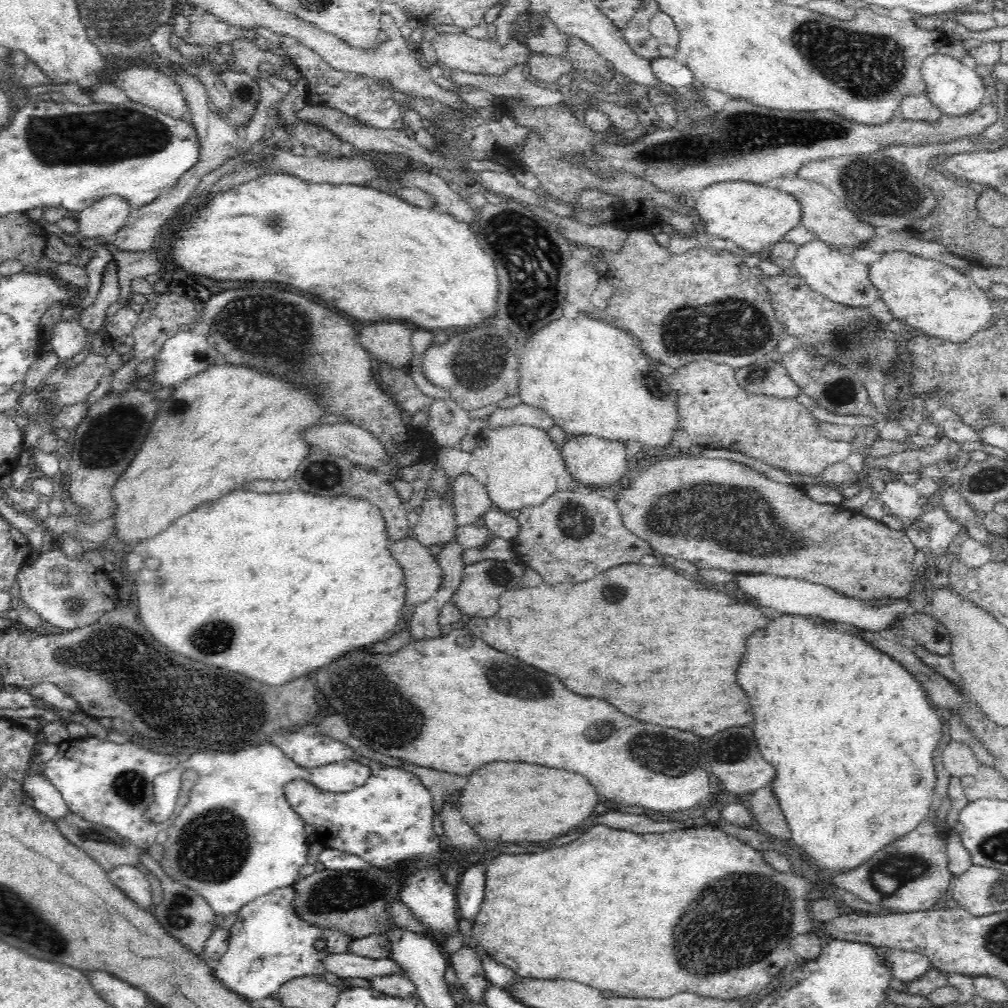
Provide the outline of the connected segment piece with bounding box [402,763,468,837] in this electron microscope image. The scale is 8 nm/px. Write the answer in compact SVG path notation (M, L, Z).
M409 763L408 766L402 766L402 769L418 775L422 779L422 783L430 789L432 793L432 800L434 800L434 832L443 837L444 827L442 821L438 818L438 812L446 800L446 796L450 796L456 790L464 790L468 784L467 776L458 776L449 772L442 772L434 770L433 768L426 768Z

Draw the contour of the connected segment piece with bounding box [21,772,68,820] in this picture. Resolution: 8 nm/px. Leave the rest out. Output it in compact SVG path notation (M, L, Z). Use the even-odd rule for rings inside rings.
M46 773L28 774L22 779L21 789L23 794L34 800L33 808L48 816L50 820L66 816L68 808L61 792L46 777Z

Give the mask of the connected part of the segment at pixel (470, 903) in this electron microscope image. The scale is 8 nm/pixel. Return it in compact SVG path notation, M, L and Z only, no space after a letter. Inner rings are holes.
M486 862L468 868L460 875L459 885L456 887L460 916L469 922L473 922L473 918L478 914L478 909L484 902L486 868Z

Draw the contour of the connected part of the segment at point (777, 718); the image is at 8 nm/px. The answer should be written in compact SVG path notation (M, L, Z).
M782 614L776 620L770 620L768 626L756 628L746 638L746 650L740 658L738 668L738 684L750 698L750 704L754 708L754 736L756 742L760 742L762 758L768 760L776 768L776 778L772 780L771 787L780 801L780 807L786 816L788 826L791 829L791 840L801 846L806 856L822 866L828 866L828 870L840 870L846 872L848 868L856 868L864 860L868 860L876 850L880 850L886 844L892 844L902 834L914 830L929 814L932 802L934 786L936 786L936 768L934 768L934 752L944 736L944 722L934 710L934 704L929 700L926 689L922 683L888 653L883 653L862 635L846 632L838 628L836 624L824 624L824 622L810 622L808 618L796 616L796 614Z

